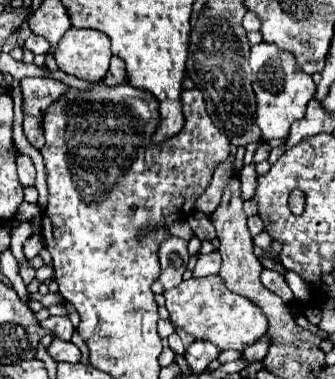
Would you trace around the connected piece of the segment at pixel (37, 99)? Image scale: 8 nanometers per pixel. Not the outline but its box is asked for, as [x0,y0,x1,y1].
[19,77,67,115]

